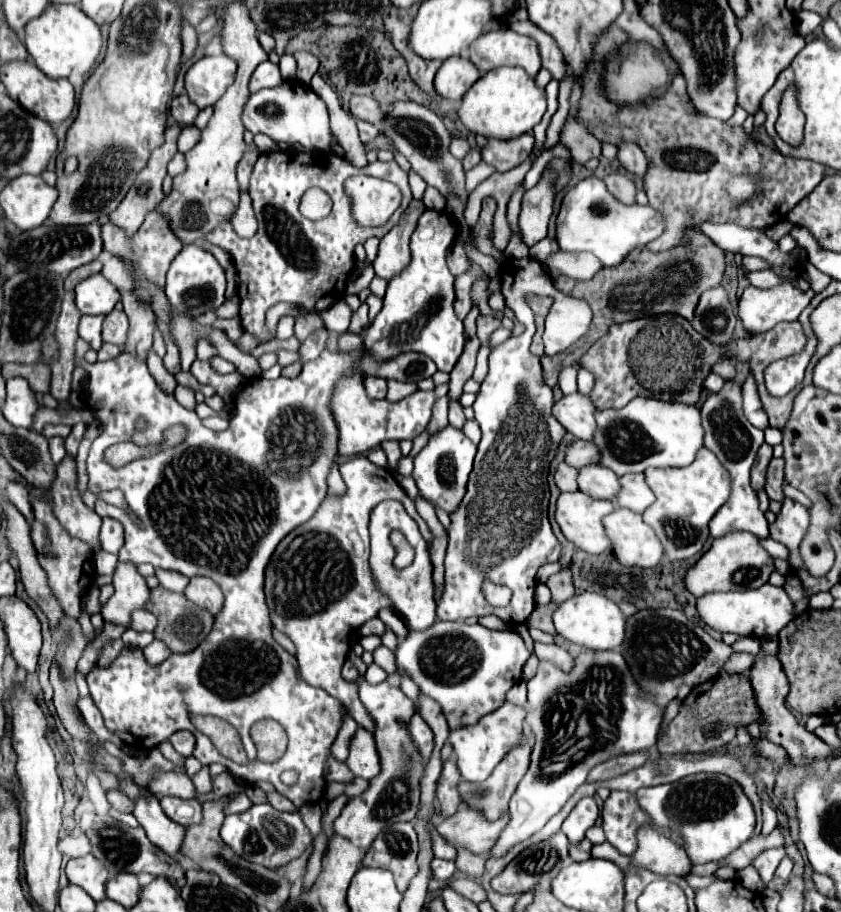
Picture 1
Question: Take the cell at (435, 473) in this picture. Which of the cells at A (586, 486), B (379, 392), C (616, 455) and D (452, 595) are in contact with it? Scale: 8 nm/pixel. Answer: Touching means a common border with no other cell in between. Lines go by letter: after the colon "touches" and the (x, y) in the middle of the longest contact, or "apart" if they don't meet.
A: apart
B: apart
C: apart
D: touches (467, 480)

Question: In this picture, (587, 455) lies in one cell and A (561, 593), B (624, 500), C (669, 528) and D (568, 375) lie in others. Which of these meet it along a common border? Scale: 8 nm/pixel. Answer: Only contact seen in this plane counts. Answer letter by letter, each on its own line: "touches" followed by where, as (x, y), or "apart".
A: apart
B: apart
C: apart
D: apart

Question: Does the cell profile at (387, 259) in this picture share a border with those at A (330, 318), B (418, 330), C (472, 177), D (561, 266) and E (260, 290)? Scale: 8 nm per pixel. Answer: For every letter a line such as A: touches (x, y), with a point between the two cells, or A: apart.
A: apart
B: touches (409, 247)
C: apart
D: apart
E: touches (398, 219)

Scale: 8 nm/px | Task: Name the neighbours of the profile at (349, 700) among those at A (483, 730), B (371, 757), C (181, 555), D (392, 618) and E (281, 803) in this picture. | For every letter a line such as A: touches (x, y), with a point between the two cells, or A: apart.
A: apart
B: touches (367, 730)
C: touches (271, 556)
D: touches (383, 608)
E: apart

